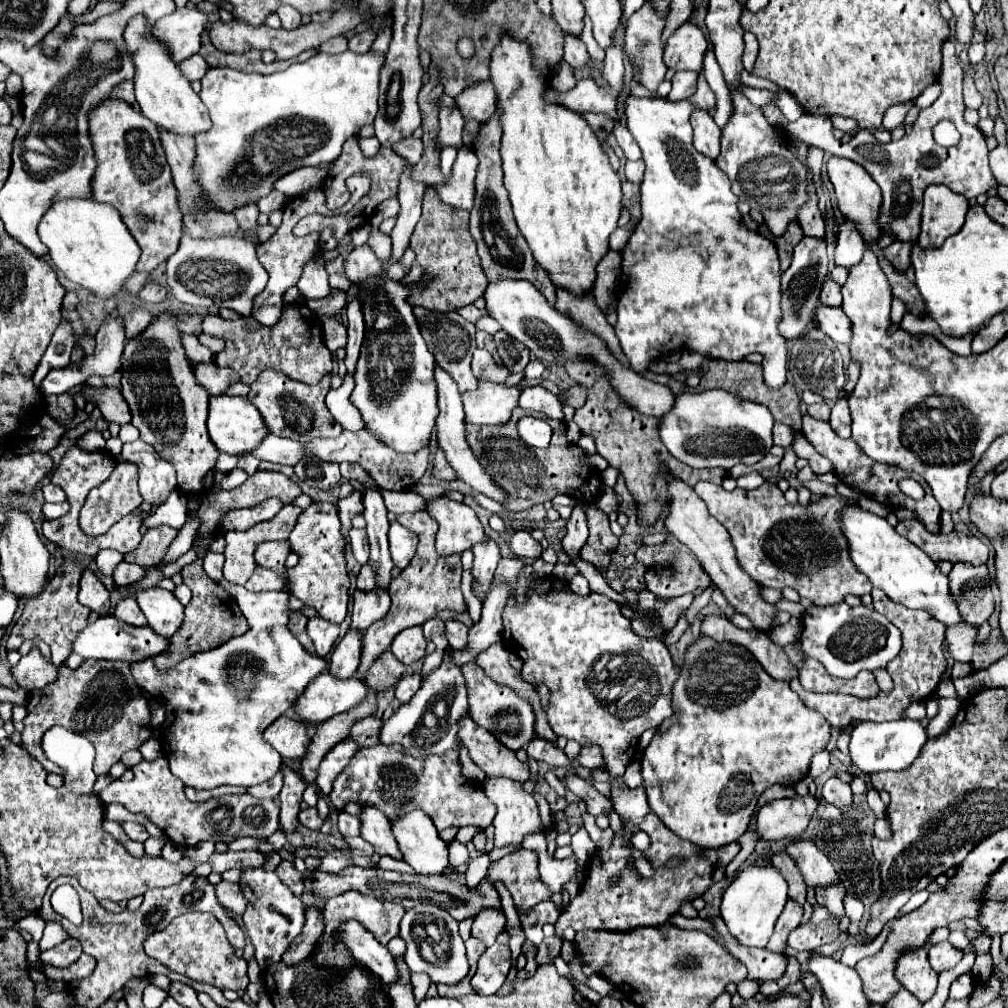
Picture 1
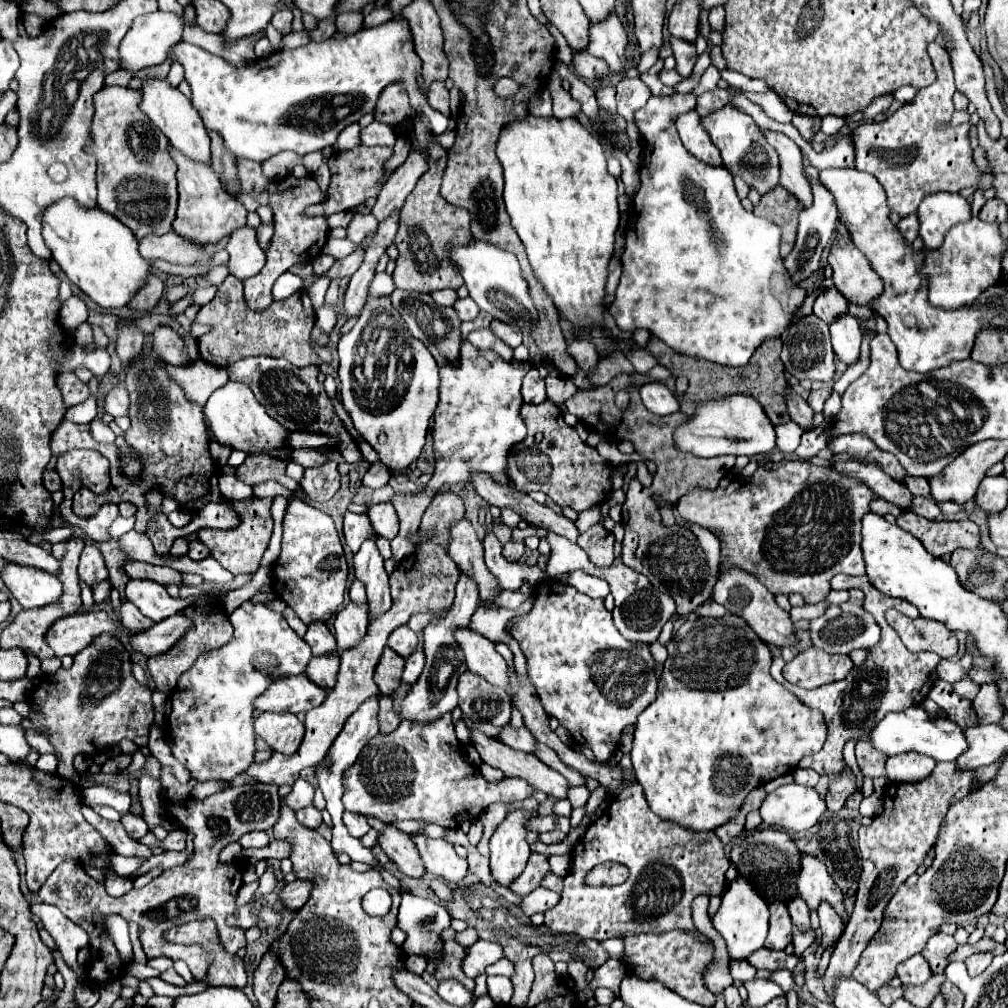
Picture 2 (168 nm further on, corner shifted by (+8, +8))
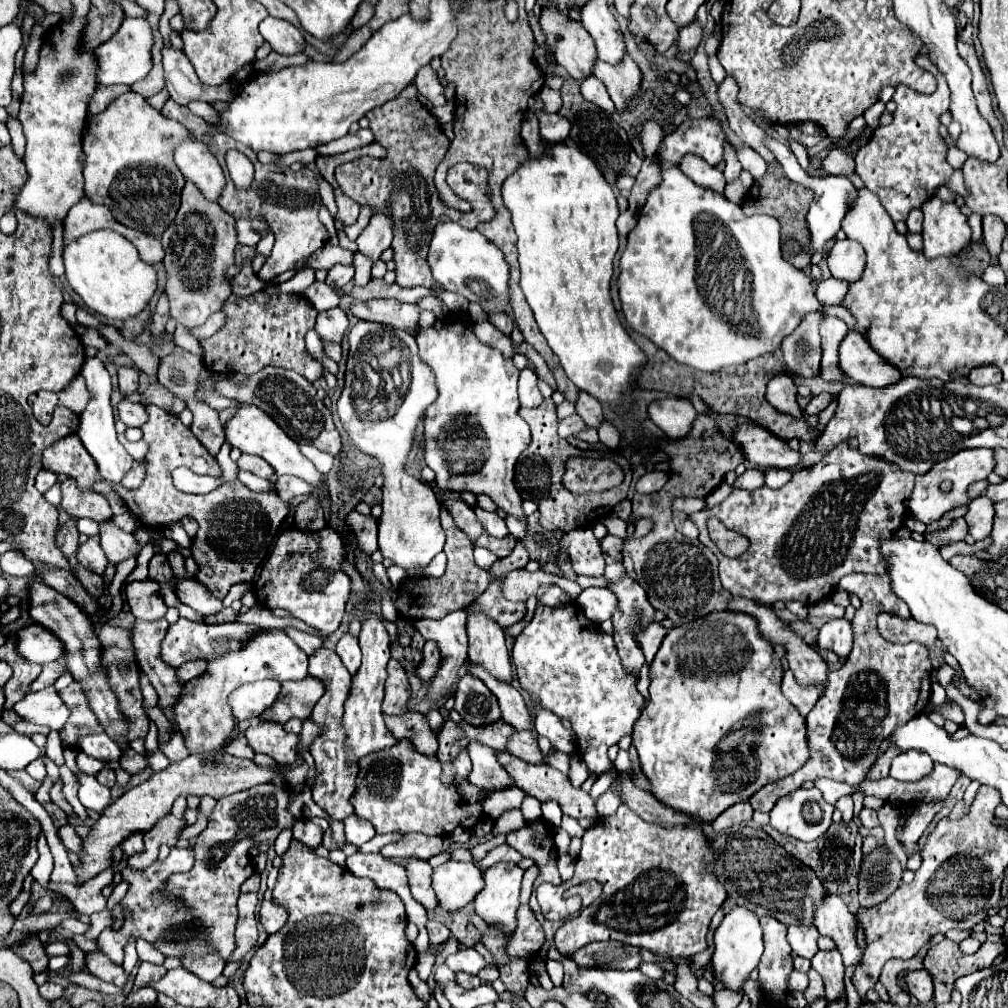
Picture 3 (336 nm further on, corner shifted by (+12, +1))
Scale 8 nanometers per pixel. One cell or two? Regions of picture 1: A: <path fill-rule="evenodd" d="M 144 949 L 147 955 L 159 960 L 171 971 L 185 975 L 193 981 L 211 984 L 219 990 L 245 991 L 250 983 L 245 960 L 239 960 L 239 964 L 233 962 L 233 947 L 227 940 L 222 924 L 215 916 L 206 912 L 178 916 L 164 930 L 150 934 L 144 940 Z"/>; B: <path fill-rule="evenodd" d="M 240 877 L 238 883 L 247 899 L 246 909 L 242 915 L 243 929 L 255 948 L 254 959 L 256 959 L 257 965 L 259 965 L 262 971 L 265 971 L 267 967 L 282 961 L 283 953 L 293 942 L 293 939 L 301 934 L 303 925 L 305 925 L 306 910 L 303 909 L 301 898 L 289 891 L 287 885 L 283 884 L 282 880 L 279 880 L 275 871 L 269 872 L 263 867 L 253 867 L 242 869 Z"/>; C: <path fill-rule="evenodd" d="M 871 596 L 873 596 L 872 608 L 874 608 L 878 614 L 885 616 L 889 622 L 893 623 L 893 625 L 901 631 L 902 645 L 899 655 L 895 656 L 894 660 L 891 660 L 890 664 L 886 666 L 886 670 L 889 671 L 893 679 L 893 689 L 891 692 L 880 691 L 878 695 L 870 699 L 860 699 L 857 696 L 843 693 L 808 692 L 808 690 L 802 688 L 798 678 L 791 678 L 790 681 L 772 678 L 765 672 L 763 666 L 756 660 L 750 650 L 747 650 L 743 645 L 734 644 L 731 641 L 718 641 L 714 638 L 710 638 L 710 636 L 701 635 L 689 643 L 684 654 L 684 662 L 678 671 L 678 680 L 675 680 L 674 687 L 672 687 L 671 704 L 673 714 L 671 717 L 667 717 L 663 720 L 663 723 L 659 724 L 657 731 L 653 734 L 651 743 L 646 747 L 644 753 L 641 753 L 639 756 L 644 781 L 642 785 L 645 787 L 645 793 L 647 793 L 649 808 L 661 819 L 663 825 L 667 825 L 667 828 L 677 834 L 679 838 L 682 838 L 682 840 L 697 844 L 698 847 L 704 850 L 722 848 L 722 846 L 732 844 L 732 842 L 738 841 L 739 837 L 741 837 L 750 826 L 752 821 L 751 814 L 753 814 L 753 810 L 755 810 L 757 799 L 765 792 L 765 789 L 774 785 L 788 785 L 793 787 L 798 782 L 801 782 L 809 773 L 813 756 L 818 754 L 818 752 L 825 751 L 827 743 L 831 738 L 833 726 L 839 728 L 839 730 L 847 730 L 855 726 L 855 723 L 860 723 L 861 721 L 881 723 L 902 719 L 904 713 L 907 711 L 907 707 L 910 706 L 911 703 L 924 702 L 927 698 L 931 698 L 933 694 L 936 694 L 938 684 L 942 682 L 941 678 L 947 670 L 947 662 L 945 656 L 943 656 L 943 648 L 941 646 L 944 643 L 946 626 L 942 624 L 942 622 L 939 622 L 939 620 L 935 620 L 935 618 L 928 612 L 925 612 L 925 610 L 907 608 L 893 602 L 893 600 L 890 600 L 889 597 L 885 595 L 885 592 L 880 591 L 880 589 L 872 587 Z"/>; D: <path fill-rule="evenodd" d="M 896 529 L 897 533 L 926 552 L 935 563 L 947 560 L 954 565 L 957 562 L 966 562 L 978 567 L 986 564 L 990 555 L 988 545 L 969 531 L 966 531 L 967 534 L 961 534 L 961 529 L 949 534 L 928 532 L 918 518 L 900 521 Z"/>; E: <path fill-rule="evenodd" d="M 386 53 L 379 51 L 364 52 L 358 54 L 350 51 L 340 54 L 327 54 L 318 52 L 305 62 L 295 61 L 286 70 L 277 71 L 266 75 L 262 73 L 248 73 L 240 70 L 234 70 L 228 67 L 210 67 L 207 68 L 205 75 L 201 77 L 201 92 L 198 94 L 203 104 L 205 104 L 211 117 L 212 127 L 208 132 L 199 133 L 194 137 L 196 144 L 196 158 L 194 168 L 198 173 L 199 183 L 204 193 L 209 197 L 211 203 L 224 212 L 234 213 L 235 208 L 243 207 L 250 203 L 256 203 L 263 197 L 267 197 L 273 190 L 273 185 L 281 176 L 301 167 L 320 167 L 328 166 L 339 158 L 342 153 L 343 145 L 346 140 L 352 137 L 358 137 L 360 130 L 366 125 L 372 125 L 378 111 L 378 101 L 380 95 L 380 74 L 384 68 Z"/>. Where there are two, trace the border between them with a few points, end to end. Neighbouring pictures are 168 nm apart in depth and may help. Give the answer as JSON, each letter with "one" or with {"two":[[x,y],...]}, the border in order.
{"A":"one","B":"one","C":{"two":[[789,681],[789,686],[798,697],[807,706],[815,709],[832,726]]},"D":"one","E":"one"}

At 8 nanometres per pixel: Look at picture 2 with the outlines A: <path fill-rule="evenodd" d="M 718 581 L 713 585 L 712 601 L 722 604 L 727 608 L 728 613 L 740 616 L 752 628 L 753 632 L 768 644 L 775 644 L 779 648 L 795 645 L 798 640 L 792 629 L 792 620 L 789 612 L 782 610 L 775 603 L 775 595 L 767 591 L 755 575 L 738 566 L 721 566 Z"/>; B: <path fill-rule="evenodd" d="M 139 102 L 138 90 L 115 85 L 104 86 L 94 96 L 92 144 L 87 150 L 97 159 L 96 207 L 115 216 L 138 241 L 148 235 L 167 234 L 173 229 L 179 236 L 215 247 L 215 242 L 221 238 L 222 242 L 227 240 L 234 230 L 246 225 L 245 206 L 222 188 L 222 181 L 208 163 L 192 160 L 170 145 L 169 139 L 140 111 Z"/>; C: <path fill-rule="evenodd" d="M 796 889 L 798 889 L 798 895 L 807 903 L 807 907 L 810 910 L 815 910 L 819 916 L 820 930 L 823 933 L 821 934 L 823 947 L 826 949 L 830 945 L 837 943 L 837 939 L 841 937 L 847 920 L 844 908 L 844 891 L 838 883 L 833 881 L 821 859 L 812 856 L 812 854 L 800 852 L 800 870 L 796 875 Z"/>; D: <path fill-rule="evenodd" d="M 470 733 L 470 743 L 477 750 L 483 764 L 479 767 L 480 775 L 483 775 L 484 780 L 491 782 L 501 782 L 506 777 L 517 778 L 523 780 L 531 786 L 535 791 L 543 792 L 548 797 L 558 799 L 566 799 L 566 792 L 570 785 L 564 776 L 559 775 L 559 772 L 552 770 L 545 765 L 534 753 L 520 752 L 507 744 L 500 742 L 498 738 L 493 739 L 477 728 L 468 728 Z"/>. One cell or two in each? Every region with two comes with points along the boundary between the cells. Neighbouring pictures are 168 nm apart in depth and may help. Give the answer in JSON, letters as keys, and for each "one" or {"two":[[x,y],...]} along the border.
{"A":"one","B":{"two":[[169,144],[167,150],[175,164],[177,185],[177,205],[172,228]]},"C":{"two":[[816,911],[816,907],[824,899],[844,922]]},"D":{"two":[[483,764],[498,768],[506,776]]}}

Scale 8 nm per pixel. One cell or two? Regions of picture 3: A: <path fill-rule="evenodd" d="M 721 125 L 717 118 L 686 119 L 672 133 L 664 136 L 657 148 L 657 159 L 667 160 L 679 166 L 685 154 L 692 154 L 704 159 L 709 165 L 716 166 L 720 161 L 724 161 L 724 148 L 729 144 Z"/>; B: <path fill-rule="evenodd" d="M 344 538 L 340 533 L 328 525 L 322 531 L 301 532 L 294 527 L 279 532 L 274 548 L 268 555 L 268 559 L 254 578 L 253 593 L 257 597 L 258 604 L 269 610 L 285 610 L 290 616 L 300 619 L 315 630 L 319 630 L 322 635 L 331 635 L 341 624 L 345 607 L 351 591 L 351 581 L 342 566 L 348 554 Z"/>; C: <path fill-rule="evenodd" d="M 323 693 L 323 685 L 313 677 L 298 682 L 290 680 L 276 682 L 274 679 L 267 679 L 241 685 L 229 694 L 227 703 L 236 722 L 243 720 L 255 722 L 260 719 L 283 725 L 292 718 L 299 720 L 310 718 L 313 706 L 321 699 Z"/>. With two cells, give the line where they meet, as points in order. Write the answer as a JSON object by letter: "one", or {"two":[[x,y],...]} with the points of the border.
{"A":"one","B":"one","C":{"two":[[280,682],[278,695],[259,718]]}}

